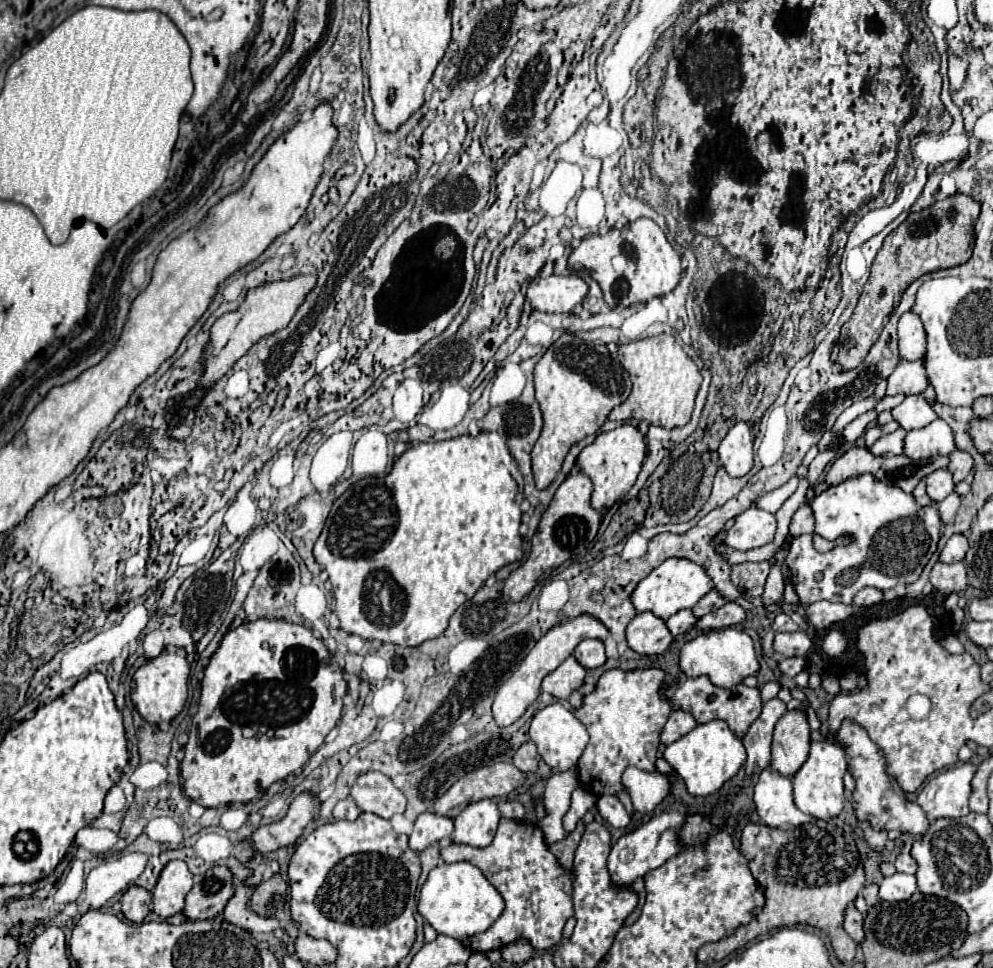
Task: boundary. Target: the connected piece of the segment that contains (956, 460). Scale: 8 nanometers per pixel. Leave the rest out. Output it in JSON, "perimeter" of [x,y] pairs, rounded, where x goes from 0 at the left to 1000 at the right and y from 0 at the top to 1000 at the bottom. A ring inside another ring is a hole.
{"perimeter":[[[959,467],[959,471],[957,471],[957,479],[955,479],[955,486],[957,486],[957,490],[961,492],[961,500],[965,500],[965,498],[969,498],[973,492],[975,492],[975,488],[979,486],[979,471],[975,471],[975,467]]]}

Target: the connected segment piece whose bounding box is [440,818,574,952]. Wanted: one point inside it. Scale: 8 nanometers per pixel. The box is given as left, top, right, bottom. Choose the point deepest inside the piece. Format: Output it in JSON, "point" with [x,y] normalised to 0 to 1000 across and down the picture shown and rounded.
{"point":[542,924]}

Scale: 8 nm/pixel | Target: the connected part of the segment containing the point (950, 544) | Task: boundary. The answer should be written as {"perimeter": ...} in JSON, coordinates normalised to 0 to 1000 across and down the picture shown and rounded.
{"perimeter":[[[961,552],[961,554],[953,560],[951,568],[947,570],[947,581],[953,581],[953,583],[967,581],[967,579],[971,579],[973,570],[975,570],[975,558],[973,558],[969,552]]]}

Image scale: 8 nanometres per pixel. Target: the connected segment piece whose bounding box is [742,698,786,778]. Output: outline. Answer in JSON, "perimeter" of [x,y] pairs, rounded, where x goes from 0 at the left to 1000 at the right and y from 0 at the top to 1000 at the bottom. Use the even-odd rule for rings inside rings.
{"perimeter":[[[777,721],[775,725],[769,727],[767,731],[767,738],[763,740],[763,744],[755,750],[753,758],[747,762],[749,767],[749,773],[751,773],[751,789],[749,789],[749,795],[751,795],[751,802],[759,802],[759,800],[765,800],[769,793],[775,791],[775,769],[777,769],[777,756],[779,756],[779,750],[783,746],[783,742],[792,736],[792,727],[783,721]]]}

